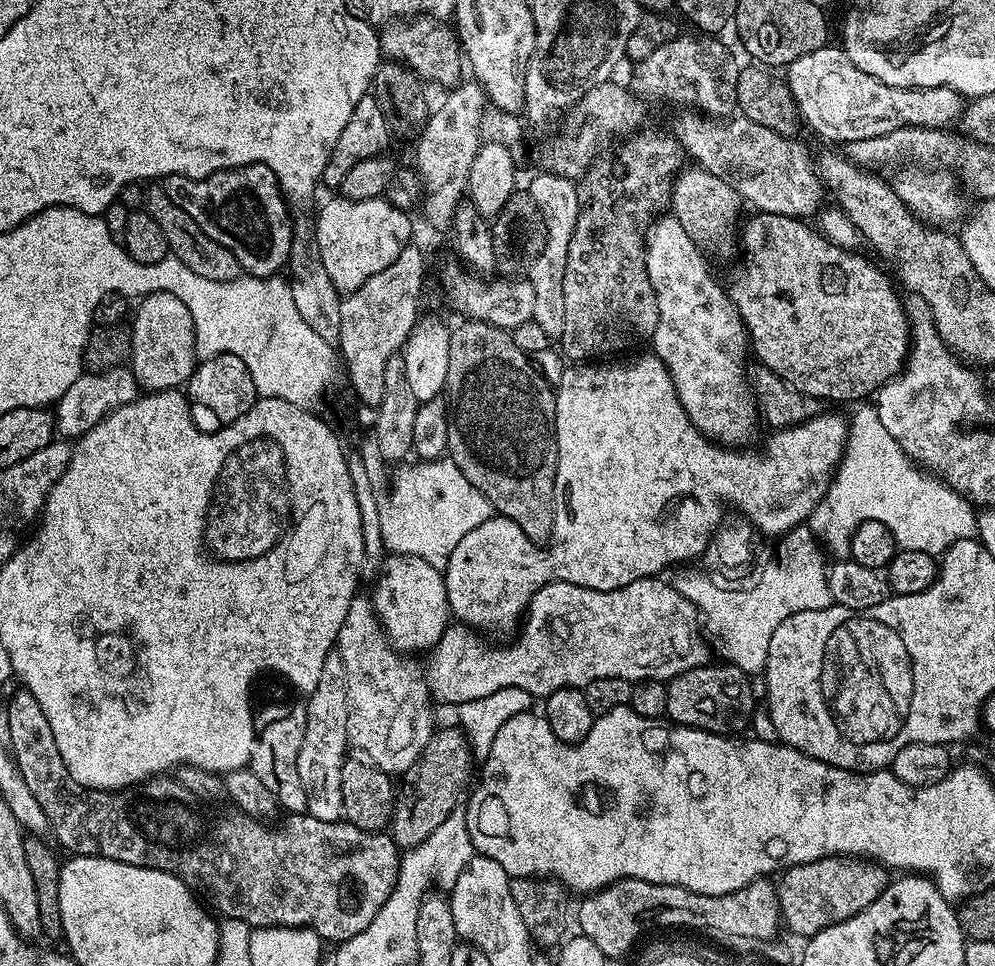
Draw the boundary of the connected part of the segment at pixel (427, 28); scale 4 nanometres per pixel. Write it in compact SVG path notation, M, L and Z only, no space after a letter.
M417 15L407 22L389 22L383 25L379 33L381 53L388 60L405 64L421 79L428 78L440 84L447 84L446 88L451 90L461 83L463 76L460 75L466 72L466 57L460 37L449 25L447 28L446 25L424 15Z

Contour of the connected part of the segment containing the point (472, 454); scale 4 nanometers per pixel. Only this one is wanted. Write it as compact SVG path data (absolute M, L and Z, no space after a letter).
M465 319L460 325L452 328L450 338L450 370L446 370L444 392L448 406L448 450L447 455L456 463L458 470L466 474L466 482L474 486L491 503L499 515L510 518L535 544L544 546L552 539L554 530L554 514L552 513L552 495L554 494L554 478L556 477L556 393L553 385L531 364L529 353L518 350L514 346L511 335L503 328L496 328L486 321Z

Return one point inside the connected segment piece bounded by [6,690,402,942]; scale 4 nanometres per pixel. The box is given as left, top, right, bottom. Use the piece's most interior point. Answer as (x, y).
(331, 877)

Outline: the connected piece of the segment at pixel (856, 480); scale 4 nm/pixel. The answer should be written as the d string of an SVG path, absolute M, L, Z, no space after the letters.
M864 402L857 408L860 409L848 420L848 441L844 447L844 457L836 467L836 474L832 477L822 502L818 502L810 517L812 533L821 545L831 555L833 552L833 557L850 557L850 542L854 530L867 520L882 522L882 526L886 526L896 539L897 545L906 552L918 550L939 557L954 542L973 539L976 536L978 512L968 497L960 495L943 480L921 470L909 460L908 455L898 446L898 442L894 442L894 438L886 431L886 426L882 426L882 418L878 418L875 406Z

